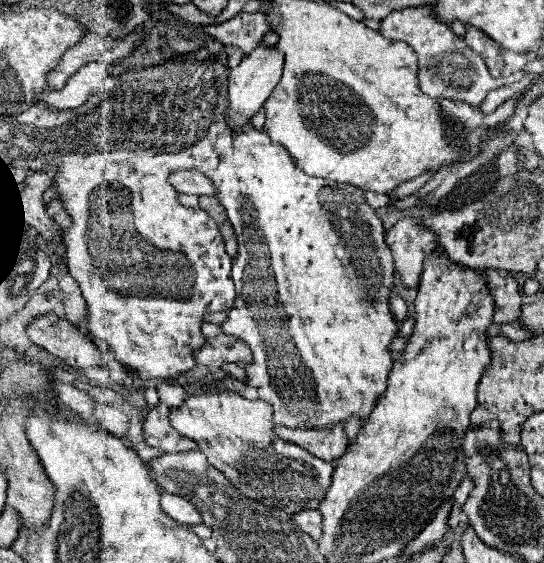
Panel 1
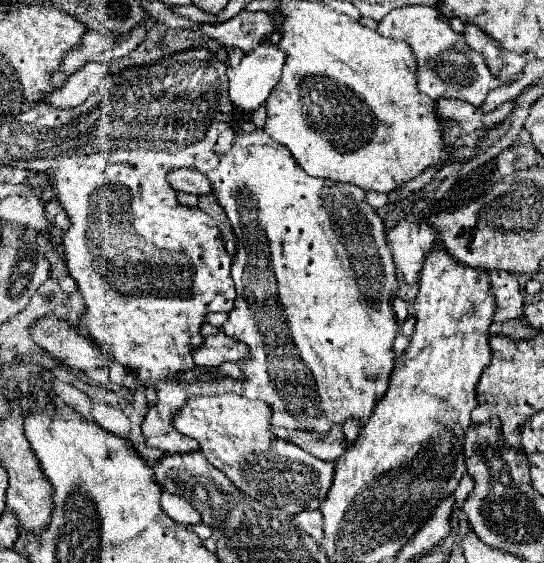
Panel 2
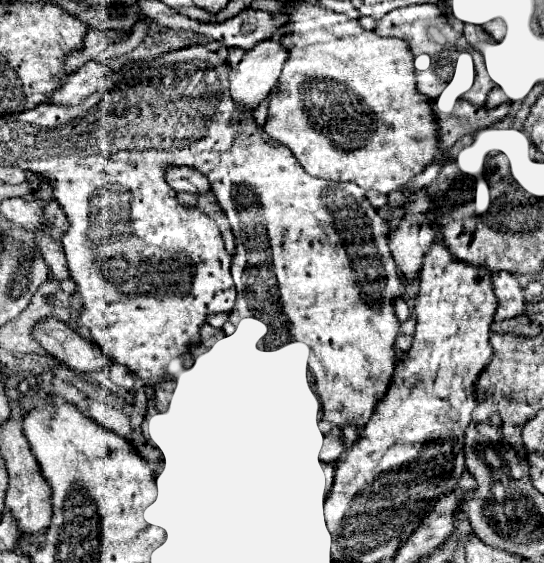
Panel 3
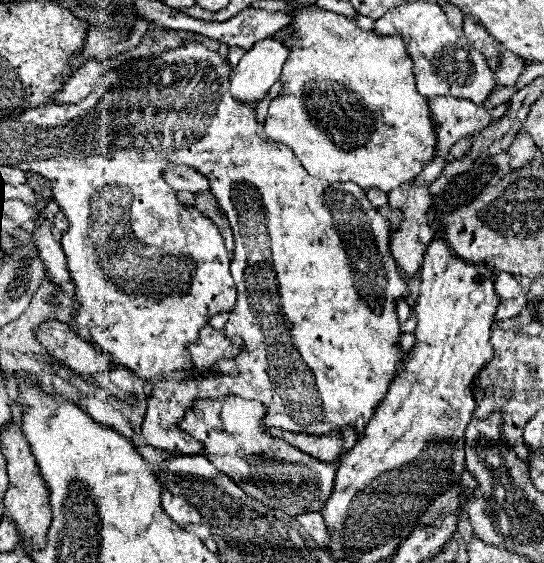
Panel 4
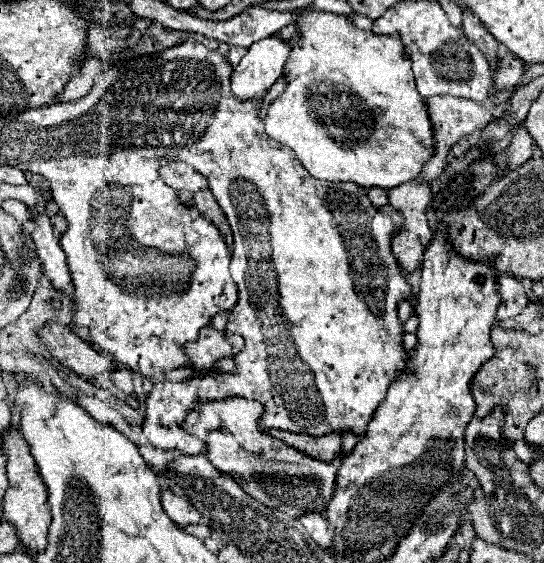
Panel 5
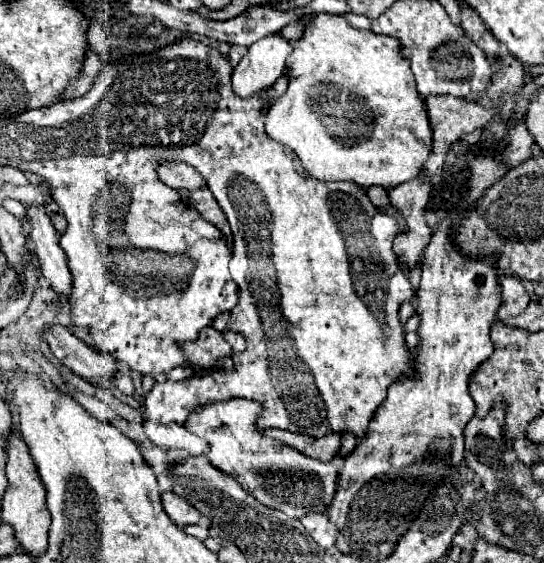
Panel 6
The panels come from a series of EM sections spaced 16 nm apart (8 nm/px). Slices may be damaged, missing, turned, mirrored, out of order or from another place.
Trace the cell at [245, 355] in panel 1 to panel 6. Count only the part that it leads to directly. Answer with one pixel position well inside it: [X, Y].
[211, 346]

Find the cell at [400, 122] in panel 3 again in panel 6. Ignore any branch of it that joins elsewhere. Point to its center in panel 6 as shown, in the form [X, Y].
[352, 113]

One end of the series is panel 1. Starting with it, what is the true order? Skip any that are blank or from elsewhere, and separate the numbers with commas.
1, 2, 3, 4, 5, 6

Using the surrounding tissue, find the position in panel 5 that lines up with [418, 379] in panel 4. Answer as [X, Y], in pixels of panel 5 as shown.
[418, 379]

